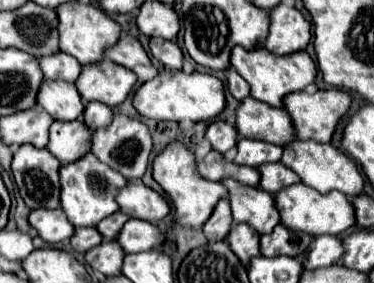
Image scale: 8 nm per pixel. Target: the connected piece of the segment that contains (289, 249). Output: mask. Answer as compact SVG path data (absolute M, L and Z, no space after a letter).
M279 223L273 229L273 233L261 235L261 253L265 257L275 257L275 255L299 257L301 253L305 253L311 241L313 241L313 235L295 233L291 229L285 229L285 225Z

